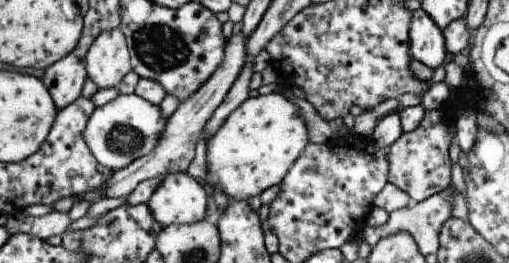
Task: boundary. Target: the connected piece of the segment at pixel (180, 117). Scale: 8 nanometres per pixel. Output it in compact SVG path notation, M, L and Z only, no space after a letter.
M243 33L233 34L226 38L223 49L223 58L216 70L211 73L205 82L194 93L191 93L184 101L181 101L177 108L166 120L166 128L162 136L157 141L153 150L150 150L143 157L136 158L126 167L112 172L105 180L102 187L85 191L76 197L63 197L52 204L52 211L67 214L74 202L85 200L85 202L97 202L101 198L121 198L126 197L138 182L145 179L163 177L167 173L186 172L187 165L191 162L195 150L195 142L204 128L204 124L211 118L217 105L225 98L229 87L235 82L241 67L246 60L247 37Z

